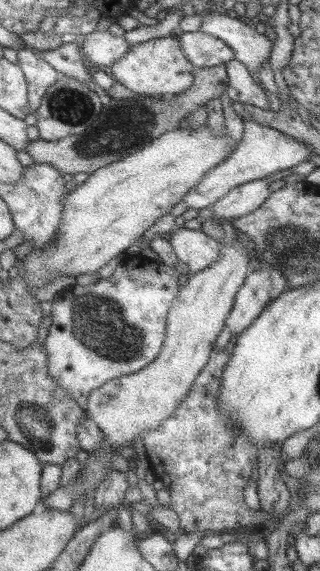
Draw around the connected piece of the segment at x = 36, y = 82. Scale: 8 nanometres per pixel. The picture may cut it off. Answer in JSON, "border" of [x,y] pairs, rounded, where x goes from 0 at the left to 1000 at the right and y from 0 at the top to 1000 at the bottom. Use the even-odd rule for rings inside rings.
{"border":[[[91,84],[53,86],[53,116],[81,144],[84,184],[97,198],[122,186],[128,168],[153,149],[197,135],[134,109],[119,93],[106,93]]]}

